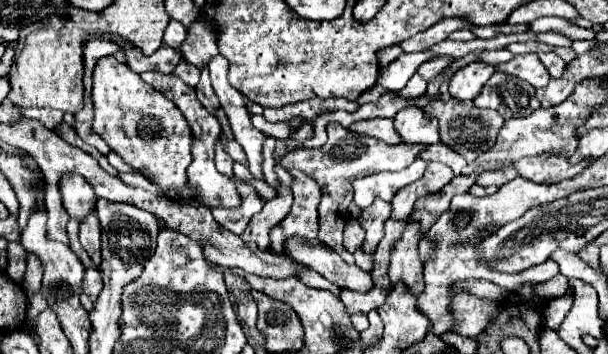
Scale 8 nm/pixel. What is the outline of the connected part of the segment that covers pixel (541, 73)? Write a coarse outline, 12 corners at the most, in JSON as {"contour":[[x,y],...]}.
{"contour":[[517,55],[497,69],[547,87],[549,71],[533,55]]}

